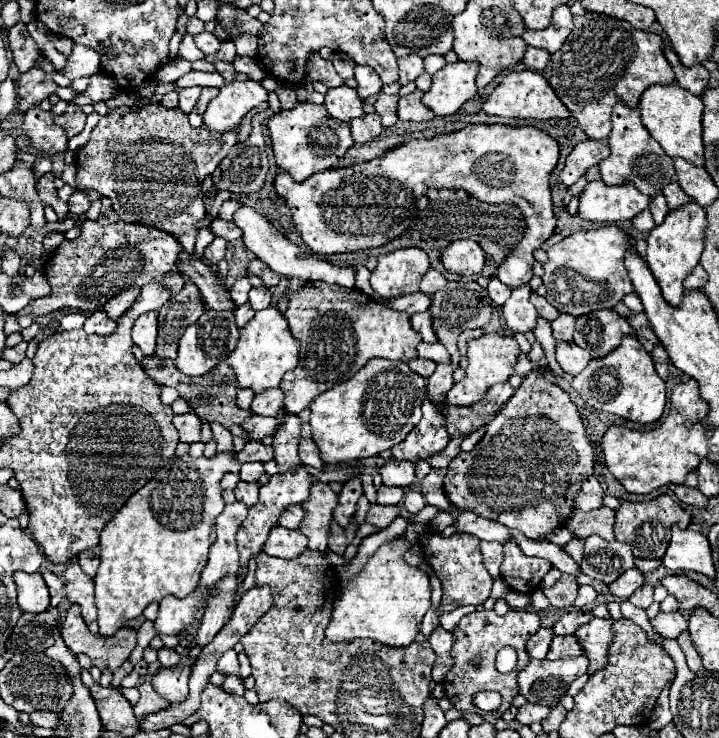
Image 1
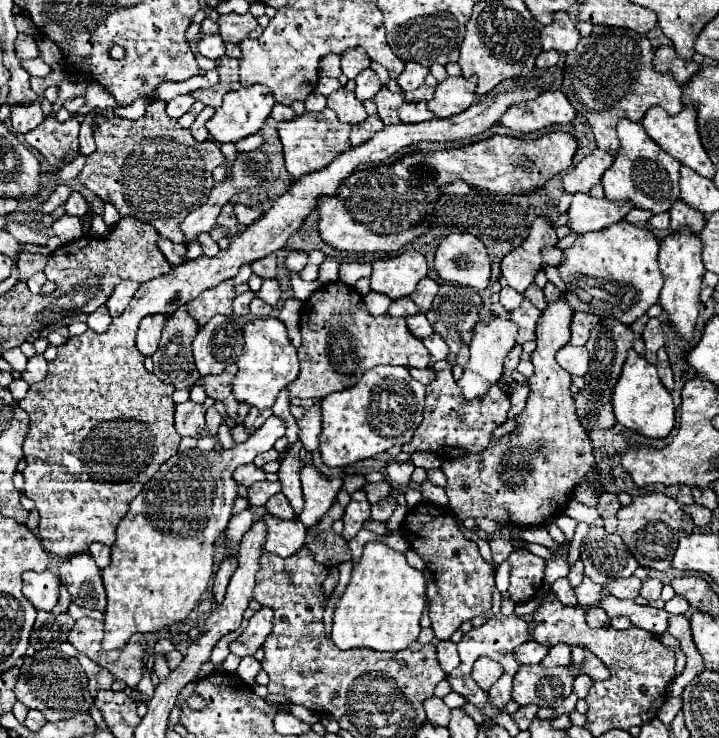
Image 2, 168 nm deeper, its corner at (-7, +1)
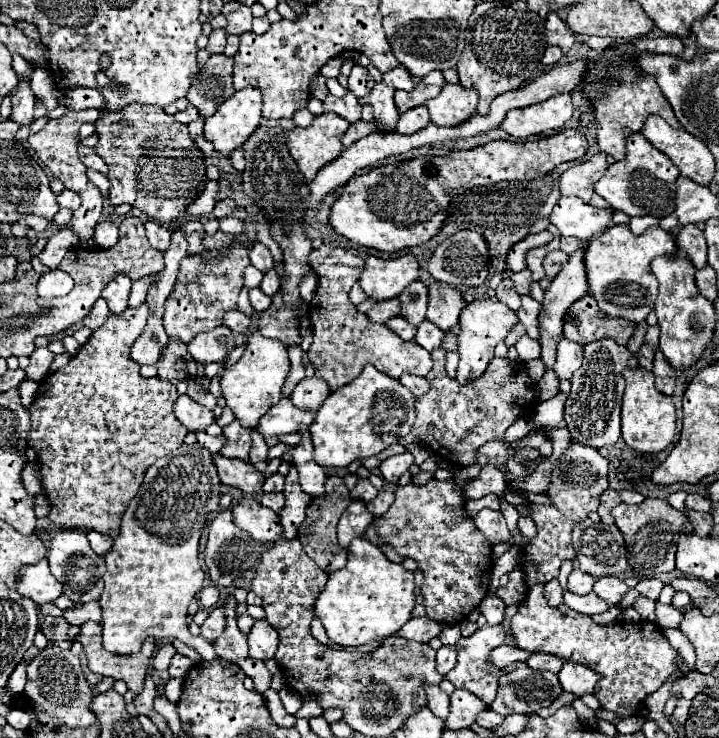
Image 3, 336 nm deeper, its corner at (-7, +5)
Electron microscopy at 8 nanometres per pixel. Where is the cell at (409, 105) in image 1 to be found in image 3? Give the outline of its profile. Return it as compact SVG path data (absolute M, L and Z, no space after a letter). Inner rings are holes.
M415 107L407 113L401 115L395 131L399 131L401 135L413 135L417 131L421 131L423 127L429 125L429 115L427 115L427 109L425 107Z

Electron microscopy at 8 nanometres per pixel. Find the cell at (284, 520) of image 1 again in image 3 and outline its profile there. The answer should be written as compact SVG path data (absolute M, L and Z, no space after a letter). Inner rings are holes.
M263 493L263 497L261 497L261 505L273 509L275 513L279 513L283 509L283 503L285 503L285 497L281 493Z

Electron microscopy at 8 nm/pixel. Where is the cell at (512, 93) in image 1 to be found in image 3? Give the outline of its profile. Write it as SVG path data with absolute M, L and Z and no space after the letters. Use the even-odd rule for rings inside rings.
M553 95L551 99L529 105L523 109L511 109L501 123L501 129L507 131L511 137L527 139L531 135L539 135L551 129L561 129L573 115L571 95Z

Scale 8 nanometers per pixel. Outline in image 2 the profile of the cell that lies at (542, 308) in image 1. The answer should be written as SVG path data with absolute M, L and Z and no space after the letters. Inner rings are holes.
M535 283L523 293L527 299L531 299L531 303L539 309L539 311L545 311L547 309L547 301L545 301L545 295L543 295L543 289L539 289Z

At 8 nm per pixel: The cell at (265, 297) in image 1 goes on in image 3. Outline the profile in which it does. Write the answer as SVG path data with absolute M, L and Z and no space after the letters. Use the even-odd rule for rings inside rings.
M269 269L261 281L261 287L259 287L265 295L275 295L277 289L279 289L279 277L277 277L277 271L275 269Z

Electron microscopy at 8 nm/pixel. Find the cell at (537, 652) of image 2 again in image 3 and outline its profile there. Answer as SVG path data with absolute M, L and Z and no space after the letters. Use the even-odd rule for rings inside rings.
M499 645L491 651L489 663L495 665L497 669L505 669L507 665L511 665L515 661L527 661L529 655L531 655L529 651L519 651L517 647L511 647L511 645Z

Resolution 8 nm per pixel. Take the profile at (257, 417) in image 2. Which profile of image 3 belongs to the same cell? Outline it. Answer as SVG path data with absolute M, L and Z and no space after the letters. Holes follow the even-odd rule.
M233 421L231 425L223 427L225 433L225 445L221 449L221 455L227 459L241 459L249 461L249 447L251 447L251 431L241 427L239 421Z

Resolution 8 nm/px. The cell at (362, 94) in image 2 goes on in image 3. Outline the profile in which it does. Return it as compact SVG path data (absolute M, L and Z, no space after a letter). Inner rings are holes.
M355 65L355 67L351 69L347 89L349 89L351 93L355 93L359 99L361 99L361 97L365 97L365 95L371 91L371 87L373 87L373 85L375 85L375 81L373 81L373 77L367 73L367 69L365 69L365 67Z

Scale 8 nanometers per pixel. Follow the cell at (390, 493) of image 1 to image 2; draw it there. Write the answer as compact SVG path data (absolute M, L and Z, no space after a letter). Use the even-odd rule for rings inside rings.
M381 481L381 483L367 483L363 489L365 489L365 493L367 493L369 503L377 503L377 501L389 497L389 493L391 493L391 485L389 485L387 481Z

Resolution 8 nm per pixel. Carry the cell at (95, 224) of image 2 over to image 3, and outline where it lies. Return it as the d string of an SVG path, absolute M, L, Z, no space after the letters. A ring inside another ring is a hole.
M111 221L99 223L99 225L95 227L95 235L93 235L93 239L95 239L95 243L97 243L99 247L103 247L103 249L113 247L113 245L117 243L117 237L119 237L117 227L115 227Z

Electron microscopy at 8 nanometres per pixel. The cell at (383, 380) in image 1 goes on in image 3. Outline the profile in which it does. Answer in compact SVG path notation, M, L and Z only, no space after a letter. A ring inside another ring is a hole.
M367 365L353 383L331 393L325 399L325 403L321 405L317 419L309 427L309 433L313 439L313 459L323 467L347 467L349 463L353 463L357 459L367 459L367 457L379 455L389 445L397 443L399 437L405 437L409 433L409 429L413 427L413 421L415 421L413 403L415 403L415 397L411 395L411 391L407 387L403 387L399 381L391 379L389 375L383 375L375 367Z

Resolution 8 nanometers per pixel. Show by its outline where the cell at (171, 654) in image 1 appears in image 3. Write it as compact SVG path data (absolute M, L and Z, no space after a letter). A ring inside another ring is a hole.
M177 653L177 655L171 659L169 675L171 675L173 679L183 679L183 677L187 675L187 671L191 669L191 665L193 665L191 659L187 659L185 655L179 655L179 653Z

